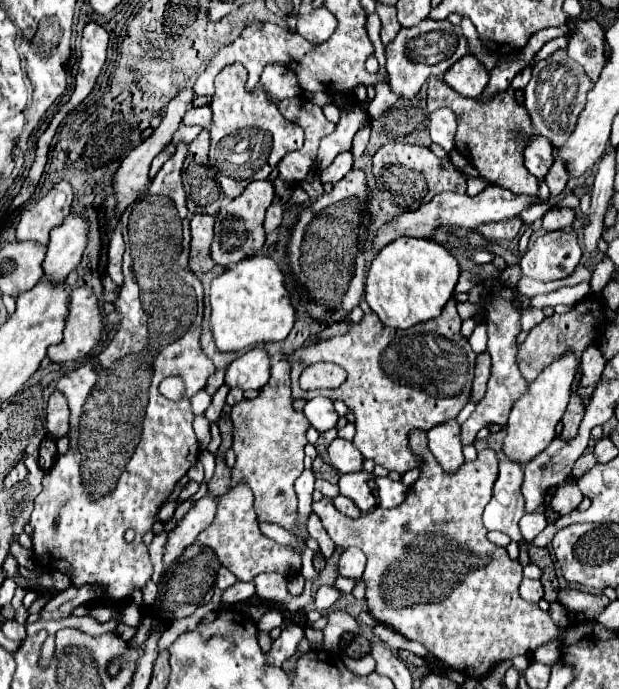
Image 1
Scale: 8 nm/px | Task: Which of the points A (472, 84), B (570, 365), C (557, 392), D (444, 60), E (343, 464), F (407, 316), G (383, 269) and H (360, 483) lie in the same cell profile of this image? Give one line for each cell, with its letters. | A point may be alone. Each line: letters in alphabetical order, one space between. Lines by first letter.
A
B C
D
E
F G
H

